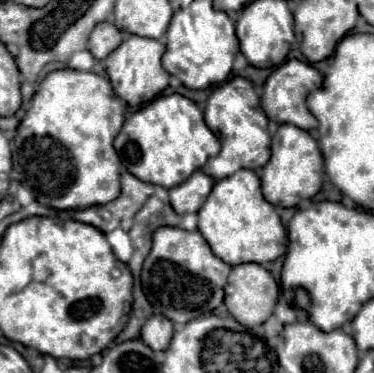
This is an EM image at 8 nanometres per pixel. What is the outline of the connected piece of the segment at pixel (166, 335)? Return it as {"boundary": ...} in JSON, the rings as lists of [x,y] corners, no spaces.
{"boundary":[[[156,314],[156,316],[148,318],[146,324],[142,326],[140,340],[144,340],[144,344],[148,344],[148,348],[158,352],[158,350],[168,348],[170,340],[172,340],[172,334],[174,334],[174,324],[168,318]]]}

